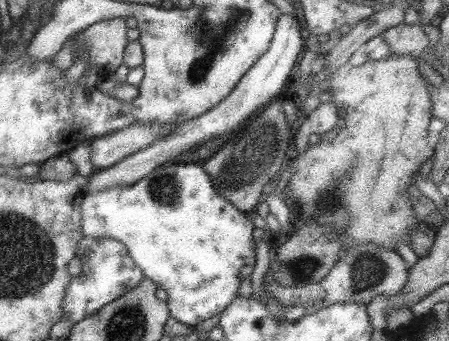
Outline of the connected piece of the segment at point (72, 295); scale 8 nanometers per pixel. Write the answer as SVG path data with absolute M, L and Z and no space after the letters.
M81 236L76 246L75 257L81 262L81 272L66 286L62 300L62 318L75 324L83 317L95 314L104 304L119 298L135 288L143 278L142 272L129 258L126 248L110 238L85 238Z

